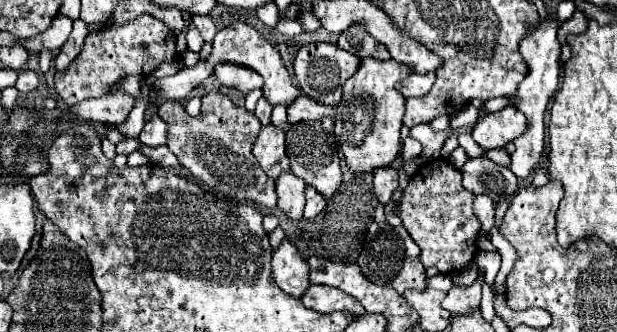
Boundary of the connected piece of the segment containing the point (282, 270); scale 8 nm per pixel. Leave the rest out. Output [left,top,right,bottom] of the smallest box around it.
[273,241,309,299]

